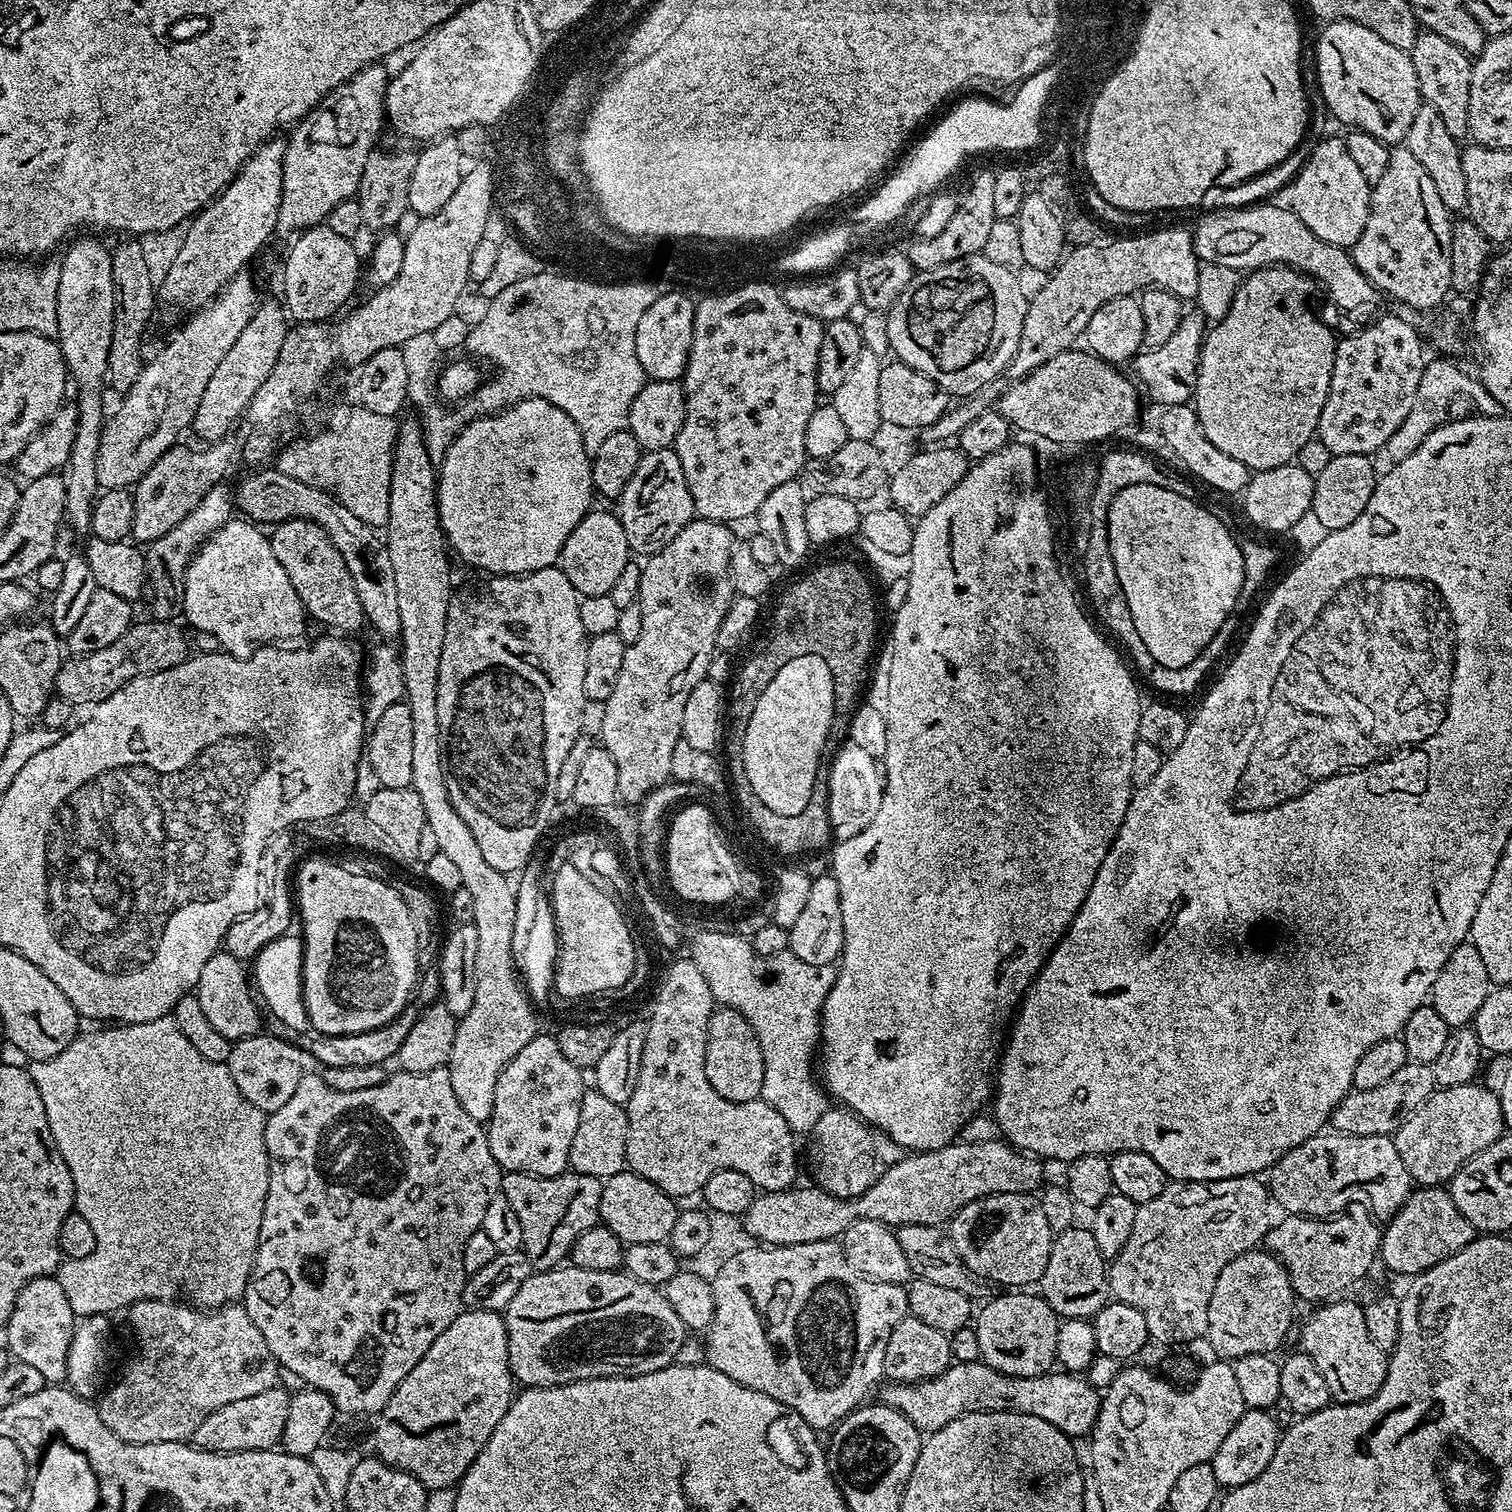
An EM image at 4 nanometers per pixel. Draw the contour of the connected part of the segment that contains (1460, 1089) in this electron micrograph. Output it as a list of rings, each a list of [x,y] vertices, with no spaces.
[[[1473,1082],[1433,1092],[1418,1111],[1402,1122],[1394,1139],[1398,1154],[1402,1154],[1402,1162],[1406,1162],[1406,1170],[1410,1170],[1417,1185],[1444,1186],[1471,1156],[1486,1150],[1504,1131],[1499,1095],[1483,1088],[1480,1082]]]

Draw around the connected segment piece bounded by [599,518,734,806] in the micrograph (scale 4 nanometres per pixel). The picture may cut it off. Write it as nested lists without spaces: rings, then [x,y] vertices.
[[[693,518],[684,529],[672,539],[662,550],[658,550],[654,555],[647,557],[643,561],[640,570],[640,595],[638,603],[642,610],[642,631],[638,633],[638,642],[627,645],[622,658],[622,671],[618,674],[618,682],[614,686],[614,691],[610,693],[610,698],[602,705],[604,717],[600,720],[600,740],[599,743],[614,758],[614,766],[618,766],[618,797],[628,804],[640,806],[650,793],[670,780],[670,758],[674,754],[674,746],[681,740],[682,730],[682,710],[686,710],[686,698],[690,698],[694,686],[698,682],[708,679],[710,662],[712,657],[717,655],[716,639],[718,630],[722,626],[722,620],[726,618],[726,612],[730,610],[734,599],[734,585],[732,583],[732,532],[727,523],[718,520],[701,520]]]

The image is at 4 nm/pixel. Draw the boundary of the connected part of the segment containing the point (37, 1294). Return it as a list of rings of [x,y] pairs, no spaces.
[[[55,1275],[34,1278],[26,1282],[26,1286],[22,1286],[8,1323],[3,1325],[2,1332],[8,1335],[6,1348],[15,1359],[35,1366],[46,1382],[63,1381],[72,1329],[76,1327],[77,1319],[70,1310],[70,1302],[66,1302],[66,1293],[56,1281]]]

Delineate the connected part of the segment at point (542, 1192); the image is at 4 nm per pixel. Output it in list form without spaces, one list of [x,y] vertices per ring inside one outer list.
[[[571,1170],[561,1176],[528,1176],[525,1172],[504,1172],[500,1182],[500,1192],[510,1198],[514,1214],[522,1226],[522,1251],[530,1258],[537,1272],[549,1272],[551,1268],[563,1265],[569,1259],[576,1239],[586,1230],[597,1227],[600,1220],[600,1195],[604,1189],[601,1177],[578,1174]]]

